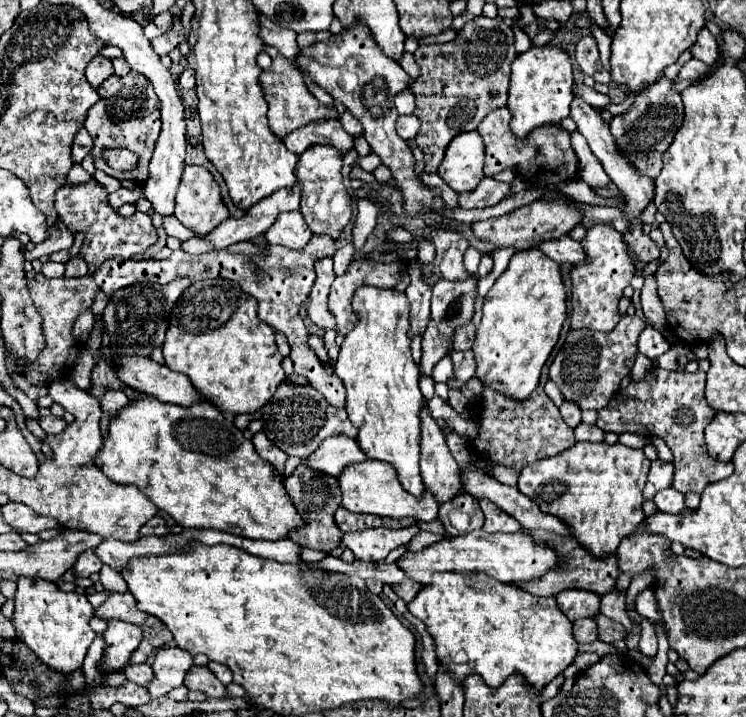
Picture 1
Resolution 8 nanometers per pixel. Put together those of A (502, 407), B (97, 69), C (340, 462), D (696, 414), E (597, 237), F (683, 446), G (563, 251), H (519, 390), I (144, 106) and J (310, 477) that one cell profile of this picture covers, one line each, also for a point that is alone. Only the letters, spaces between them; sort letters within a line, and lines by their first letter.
A
B
C
D F
E
G
H
I
J

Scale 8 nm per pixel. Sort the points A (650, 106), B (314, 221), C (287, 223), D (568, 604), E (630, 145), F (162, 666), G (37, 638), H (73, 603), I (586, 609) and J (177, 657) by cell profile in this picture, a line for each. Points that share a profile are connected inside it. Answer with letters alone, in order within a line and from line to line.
A E
B
C
D I
F J
G H

